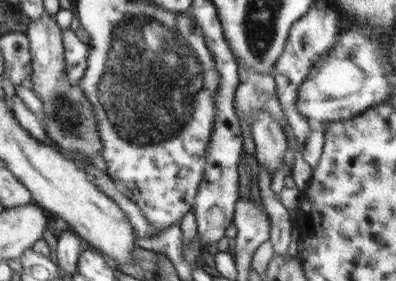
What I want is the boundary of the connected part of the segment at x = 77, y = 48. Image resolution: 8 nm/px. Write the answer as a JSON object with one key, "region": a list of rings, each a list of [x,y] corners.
{"region":[[[70,28],[62,31],[62,42],[64,42],[66,80],[70,84],[77,84],[88,67],[88,45],[84,44]]]}

